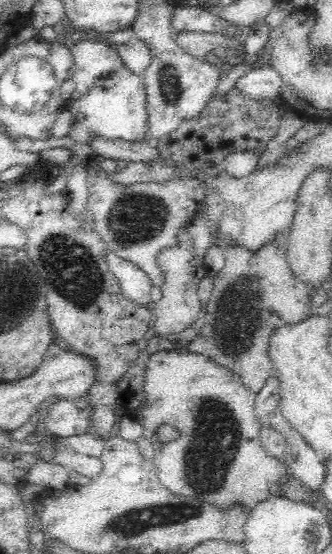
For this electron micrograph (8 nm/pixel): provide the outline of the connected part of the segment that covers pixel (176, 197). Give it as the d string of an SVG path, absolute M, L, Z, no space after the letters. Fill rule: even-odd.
M92 156L83 162L88 186L88 210L92 212L94 230L109 251L131 262L145 272L152 286L162 286L165 275L157 264L157 254L164 248L174 247L177 231L187 226L204 201L207 185L195 180L174 179L123 185L113 182L100 167L94 165Z

